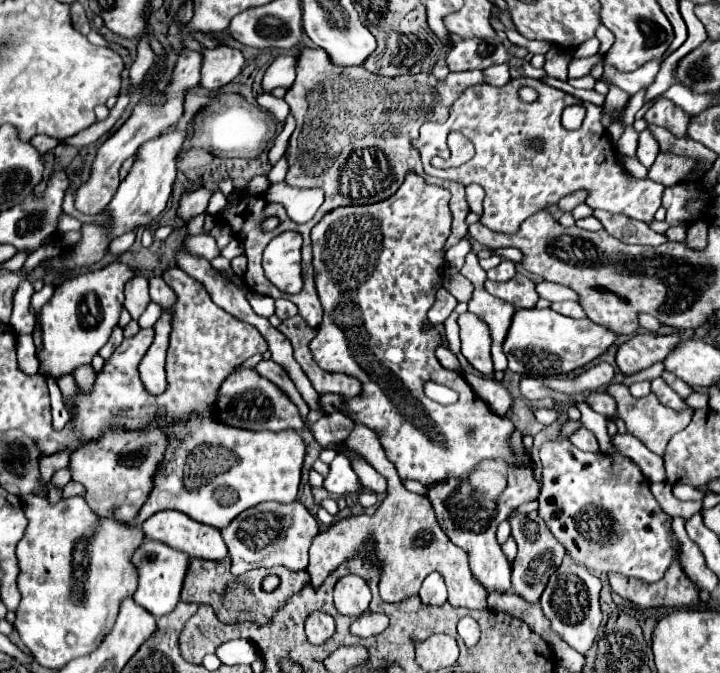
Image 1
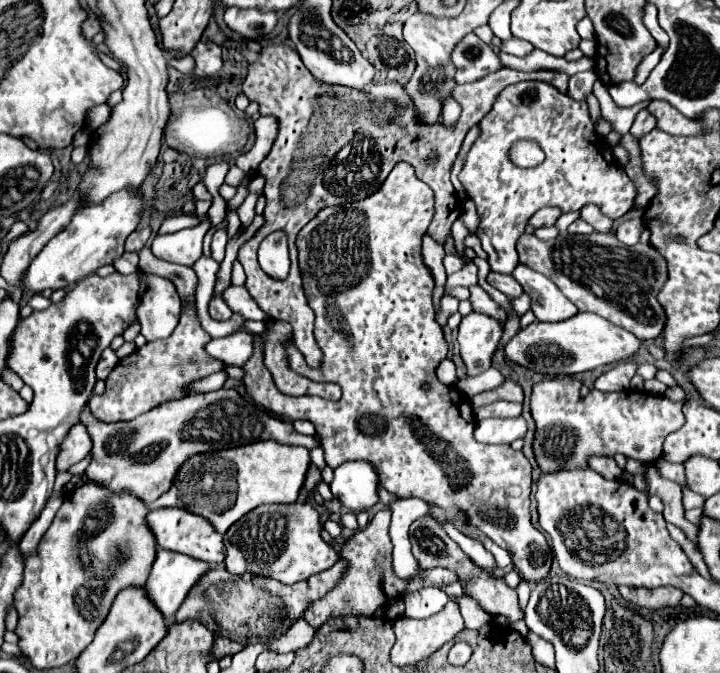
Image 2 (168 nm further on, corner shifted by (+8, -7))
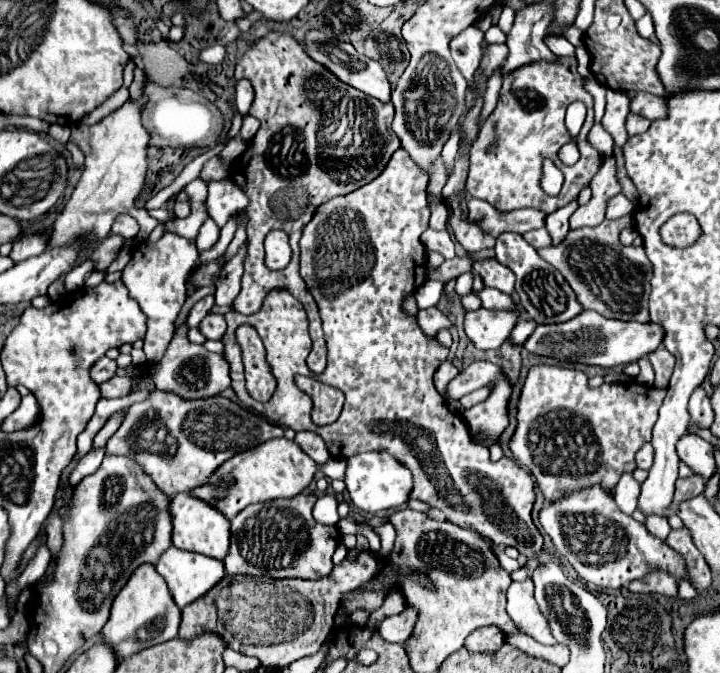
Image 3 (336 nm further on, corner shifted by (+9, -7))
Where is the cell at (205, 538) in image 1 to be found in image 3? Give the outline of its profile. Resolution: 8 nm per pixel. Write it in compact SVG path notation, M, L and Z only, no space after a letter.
M176 494L170 504L170 514L172 514L172 524L174 524L172 544L176 548L224 560L230 548L230 520L222 512L218 512L212 504L196 496Z

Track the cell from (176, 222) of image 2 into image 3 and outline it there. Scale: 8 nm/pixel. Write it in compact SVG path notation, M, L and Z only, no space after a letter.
M146 96L140 100L128 100L124 106L102 118L100 122L88 124L72 124L70 142L74 142L84 154L84 172L78 186L72 192L72 198L62 210L62 216L56 218L52 232L48 236L48 246L58 248L66 244L78 244L78 240L96 240L110 232L114 218L122 212L134 216L140 224L140 240L148 240L150 232L158 224L158 220L150 218L146 210L138 210L134 206L136 196L140 194L146 178L146 148L148 148L148 132L140 122L142 104L146 104Z

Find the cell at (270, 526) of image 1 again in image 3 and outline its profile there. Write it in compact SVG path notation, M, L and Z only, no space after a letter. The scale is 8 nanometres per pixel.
M298 494L294 498L276 498L270 502L250 504L232 518L230 552L224 558L226 574L250 574L268 578L306 578L318 580L332 572L332 554L340 544L338 526L326 526L314 520L314 494Z

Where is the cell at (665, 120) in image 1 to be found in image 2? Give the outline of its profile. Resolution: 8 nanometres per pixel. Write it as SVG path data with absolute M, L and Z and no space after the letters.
M641 110L631 126L631 134L639 138L639 136L645 136L647 132L651 132L655 126L657 126L657 120L651 114L647 114L647 110Z

